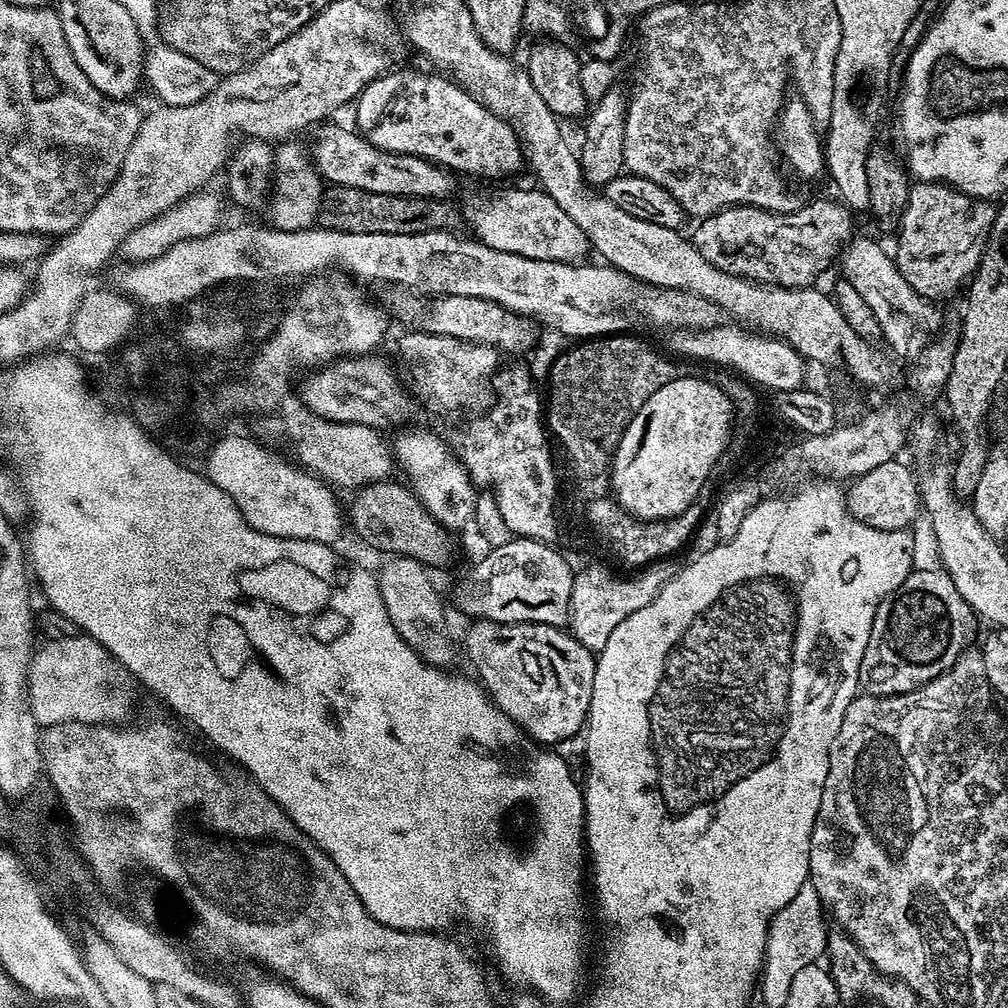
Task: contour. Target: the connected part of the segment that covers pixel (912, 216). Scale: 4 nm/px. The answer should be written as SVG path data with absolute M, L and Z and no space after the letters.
M917 181L909 187L908 200L898 216L900 237L894 259L902 278L929 301L948 296L967 281L980 264L990 233L993 213L973 197L939 181Z

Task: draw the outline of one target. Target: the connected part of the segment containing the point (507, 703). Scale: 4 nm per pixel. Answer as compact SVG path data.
M482 619L469 624L464 652L476 667L479 683L535 743L556 746L583 731L593 698L595 653L555 624L503 624Z

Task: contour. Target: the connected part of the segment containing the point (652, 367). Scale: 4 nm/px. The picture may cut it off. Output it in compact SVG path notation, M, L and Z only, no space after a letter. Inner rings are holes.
M625 334L603 335L595 338L581 339L573 343L548 368L548 396L546 392L546 428L551 439L564 451L566 468L576 468L580 476L596 476L588 468L600 468L604 464L604 452L615 452L622 438L624 428L642 410L646 398L666 382L674 382L683 376L697 375L695 363L685 362L667 351L659 352L648 340L640 336Z

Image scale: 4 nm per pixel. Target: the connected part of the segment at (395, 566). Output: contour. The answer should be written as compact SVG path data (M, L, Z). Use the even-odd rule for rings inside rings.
M409 556L385 559L378 573L378 583L386 614L394 622L394 630L427 664L448 666L452 660L452 640L444 629L444 604L432 585L433 573Z

